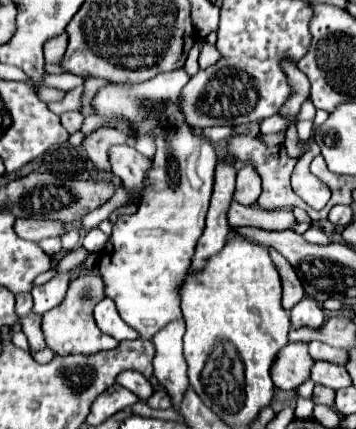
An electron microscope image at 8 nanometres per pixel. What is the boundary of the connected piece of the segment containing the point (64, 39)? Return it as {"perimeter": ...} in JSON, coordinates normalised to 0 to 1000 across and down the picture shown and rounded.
{"perimeter":[[[185,79],[140,89],[129,98],[129,145],[135,149],[163,149],[169,135],[180,131],[180,121],[185,121],[185,103],[191,103],[191,84]]]}

